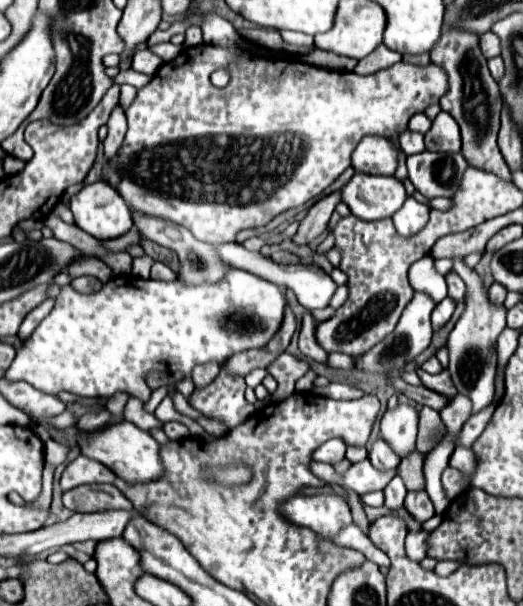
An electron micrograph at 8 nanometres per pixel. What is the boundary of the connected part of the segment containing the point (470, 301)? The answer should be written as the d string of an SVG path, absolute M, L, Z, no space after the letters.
M456 256L452 270L466 284L466 310L448 336L448 344L446 344L450 356L448 372L452 376L456 390L460 394L466 394L474 404L474 412L478 412L494 400L494 376L496 376L496 362L498 362L496 340L500 332L506 328L506 308L504 304L494 304L490 300L482 276L474 268L466 266L464 258Z

